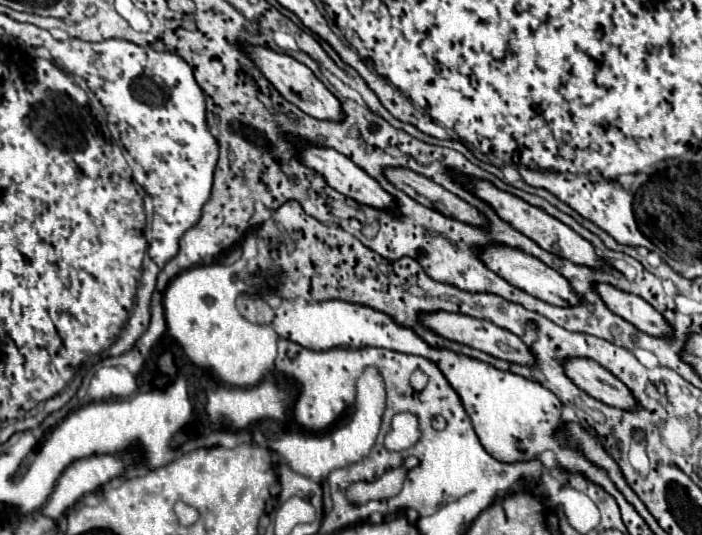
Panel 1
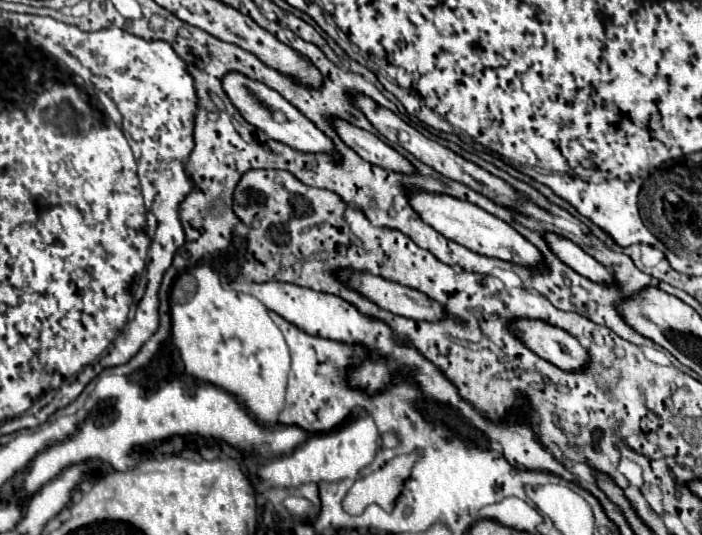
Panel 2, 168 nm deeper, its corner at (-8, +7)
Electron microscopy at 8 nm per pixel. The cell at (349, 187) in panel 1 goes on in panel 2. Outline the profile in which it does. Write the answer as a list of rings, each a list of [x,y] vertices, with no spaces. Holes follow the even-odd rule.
[[[230,71],[226,73],[226,77],[222,77],[222,89],[226,91],[228,99],[232,101],[232,105],[242,113],[242,117],[262,129],[270,139],[282,141],[298,151],[306,151],[306,153],[334,153],[334,145],[332,141],[314,127],[312,121],[308,121],[296,107],[292,107],[280,93],[274,93],[274,89],[262,85],[260,81],[254,81],[238,71]]]

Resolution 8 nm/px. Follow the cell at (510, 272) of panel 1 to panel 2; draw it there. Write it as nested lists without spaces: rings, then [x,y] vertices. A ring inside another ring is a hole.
[[[420,189],[408,193],[408,203],[420,215],[420,219],[424,223],[434,227],[444,237],[468,247],[474,253],[504,259],[504,261],[512,261],[512,263],[518,263],[518,265],[534,265],[534,267],[542,265],[542,255],[530,241],[526,241],[508,223],[490,215],[488,211],[480,209],[474,203],[456,199],[452,195],[438,195],[438,193],[428,193],[428,191],[420,191]]]

